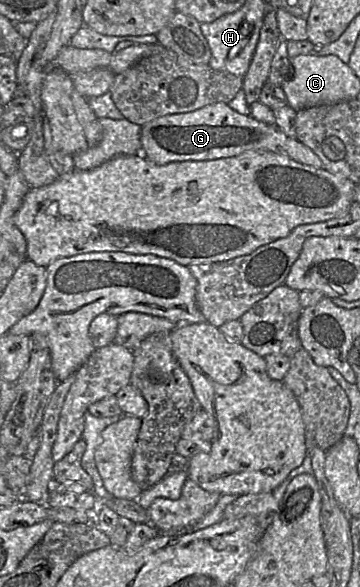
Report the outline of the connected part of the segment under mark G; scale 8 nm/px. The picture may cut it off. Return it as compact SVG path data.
M214 103L192 112L168 114L141 126L142 154L150 162L206 161L233 157L248 150L267 150L316 168L323 167L320 158L297 138L285 135L276 125L268 125L251 115L242 115L227 103Z

